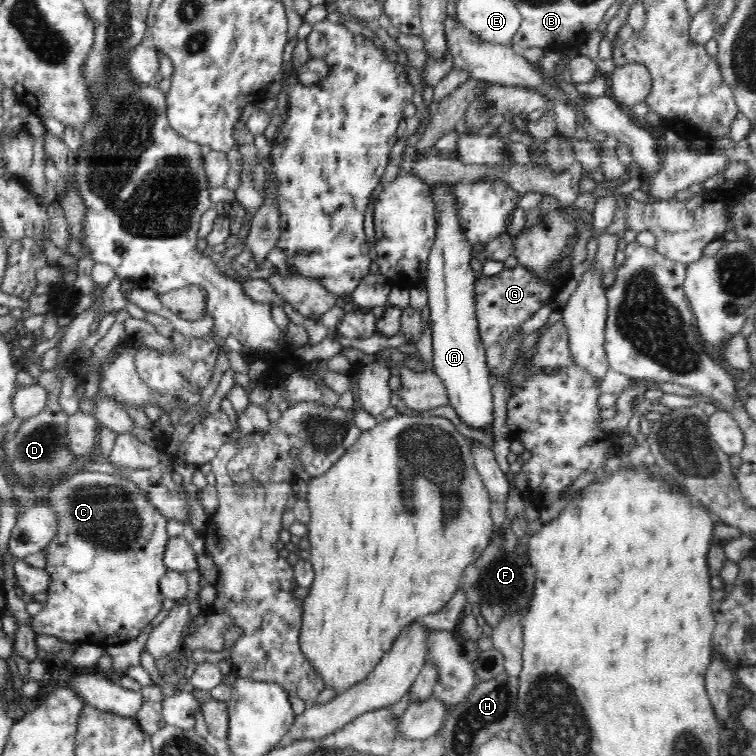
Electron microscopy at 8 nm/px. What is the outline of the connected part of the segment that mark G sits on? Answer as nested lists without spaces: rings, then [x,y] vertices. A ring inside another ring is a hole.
[[[521,265],[505,269],[494,276],[482,276],[476,279],[474,284],[476,322],[487,356],[487,367],[496,375],[496,378],[507,377],[509,384],[506,388],[509,388],[510,396],[513,395],[515,388],[531,375],[529,374],[531,357],[524,360],[518,358],[518,349],[522,342],[522,335],[519,332],[520,324],[533,316],[544,304],[551,304],[557,291],[557,283],[559,281],[554,282],[554,277],[549,280],[549,283],[538,283],[536,275]]]

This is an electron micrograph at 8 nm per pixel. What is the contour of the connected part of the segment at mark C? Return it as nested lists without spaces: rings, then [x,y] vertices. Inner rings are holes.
[[[78,470],[49,488],[42,502],[57,514],[58,536],[42,550],[46,553],[45,569],[50,575],[48,598],[44,610],[32,617],[31,627],[37,635],[48,634],[66,642],[98,644],[104,649],[140,636],[145,626],[156,623],[162,616],[164,598],[159,582],[168,570],[163,556],[170,540],[167,534],[169,520],[149,502],[142,488],[125,477]]]

